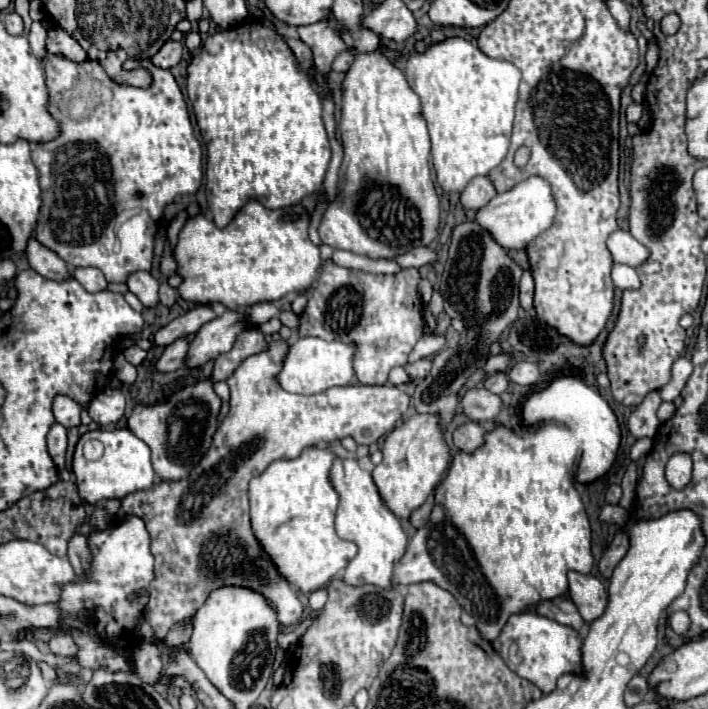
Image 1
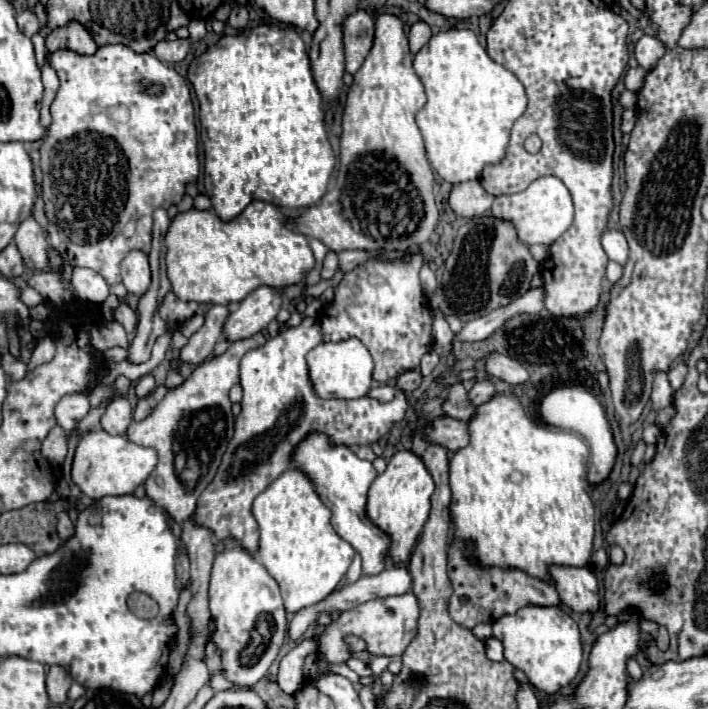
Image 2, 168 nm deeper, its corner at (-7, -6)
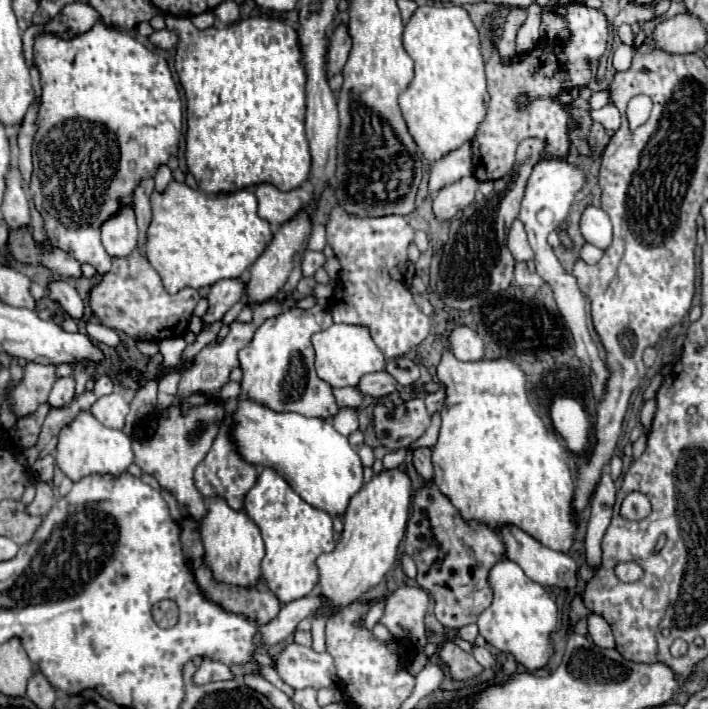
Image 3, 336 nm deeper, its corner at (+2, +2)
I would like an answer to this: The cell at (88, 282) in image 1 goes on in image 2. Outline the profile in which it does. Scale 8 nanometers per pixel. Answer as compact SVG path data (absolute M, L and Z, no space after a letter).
M73 269L73 287L79 295L89 305L99 305L109 297L109 285L107 281L97 275L93 269Z

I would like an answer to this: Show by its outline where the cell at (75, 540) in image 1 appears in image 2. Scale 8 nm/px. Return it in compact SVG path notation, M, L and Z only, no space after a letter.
M59 513L57 531L59 531L59 537L61 537L63 541L69 541L69 539L75 535L75 525L71 523L71 519L69 519L67 513Z

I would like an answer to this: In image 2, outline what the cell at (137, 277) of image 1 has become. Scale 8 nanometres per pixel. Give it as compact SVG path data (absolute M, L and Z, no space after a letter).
M131 251L121 263L121 277L129 293L139 297L145 295L151 283L151 269L149 269L147 255L141 251Z

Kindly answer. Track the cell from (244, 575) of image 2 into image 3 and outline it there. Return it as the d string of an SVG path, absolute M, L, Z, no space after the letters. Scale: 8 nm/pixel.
M222 497L208 499L208 513L202 519L202 543L206 551L204 559L218 581L242 587L258 585L262 579L260 561L264 557L264 543L260 529L252 523L244 509L232 509Z

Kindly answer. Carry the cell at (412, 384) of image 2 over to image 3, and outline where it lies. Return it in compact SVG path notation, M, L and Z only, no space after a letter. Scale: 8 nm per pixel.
M378 371L378 373L364 375L364 379L360 379L356 389L368 397L384 397L384 395L394 393L398 389L398 383L386 371Z

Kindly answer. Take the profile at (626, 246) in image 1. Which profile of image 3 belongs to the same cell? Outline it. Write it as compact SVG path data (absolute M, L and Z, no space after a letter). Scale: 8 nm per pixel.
M588 205L580 215L580 233L584 239L600 249L606 249L612 243L612 223L604 209Z

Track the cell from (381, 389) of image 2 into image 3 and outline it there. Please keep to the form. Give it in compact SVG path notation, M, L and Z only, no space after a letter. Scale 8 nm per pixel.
M342 387L342 389L332 389L336 405L338 407L358 407L362 403L362 395L358 393L358 389L352 387Z

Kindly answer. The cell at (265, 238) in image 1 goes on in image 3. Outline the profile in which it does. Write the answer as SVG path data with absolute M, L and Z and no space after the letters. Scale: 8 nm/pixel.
M172 179L162 193L150 195L150 205L152 221L144 253L168 293L178 293L184 287L212 287L220 279L240 277L272 239L270 223L258 217L256 197L250 189L208 195Z

